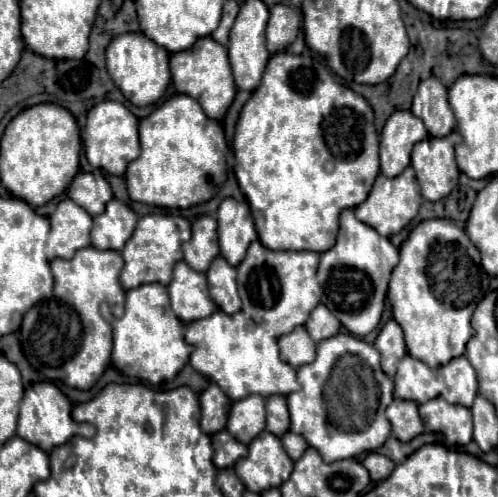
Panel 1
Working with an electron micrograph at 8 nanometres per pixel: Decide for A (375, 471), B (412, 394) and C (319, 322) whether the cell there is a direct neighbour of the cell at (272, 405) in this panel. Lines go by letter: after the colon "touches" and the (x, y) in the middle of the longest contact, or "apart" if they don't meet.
A: apart
B: apart
C: apart

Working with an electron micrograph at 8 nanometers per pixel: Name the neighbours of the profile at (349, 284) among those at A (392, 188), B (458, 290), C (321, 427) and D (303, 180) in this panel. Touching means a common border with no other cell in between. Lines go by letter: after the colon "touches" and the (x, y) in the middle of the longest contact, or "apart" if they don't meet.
A: touches (369, 226)
B: touches (390, 274)
C: touches (352, 333)
D: touches (338, 229)

